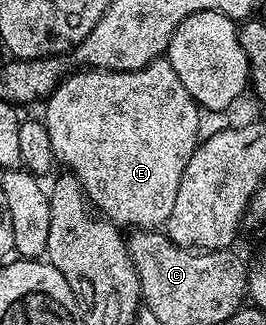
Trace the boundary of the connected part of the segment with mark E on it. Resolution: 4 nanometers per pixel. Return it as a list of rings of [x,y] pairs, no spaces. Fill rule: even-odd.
[[[162,57],[149,63],[138,71],[94,71],[92,69],[77,69],[65,76],[64,81],[49,94],[44,100],[45,115],[43,122],[45,134],[51,137],[53,152],[57,158],[57,163],[62,168],[68,169],[73,178],[80,183],[85,190],[85,198],[104,218],[111,223],[116,223],[118,228],[136,229],[138,231],[151,231],[164,228],[165,222],[171,217],[171,209],[175,206],[175,197],[179,193],[179,181],[183,177],[183,169],[187,169],[187,161],[191,161],[191,153],[197,150],[199,134],[197,130],[201,127],[201,115],[197,102],[187,93],[183,81],[179,81],[175,69],[171,69],[168,58]]]

